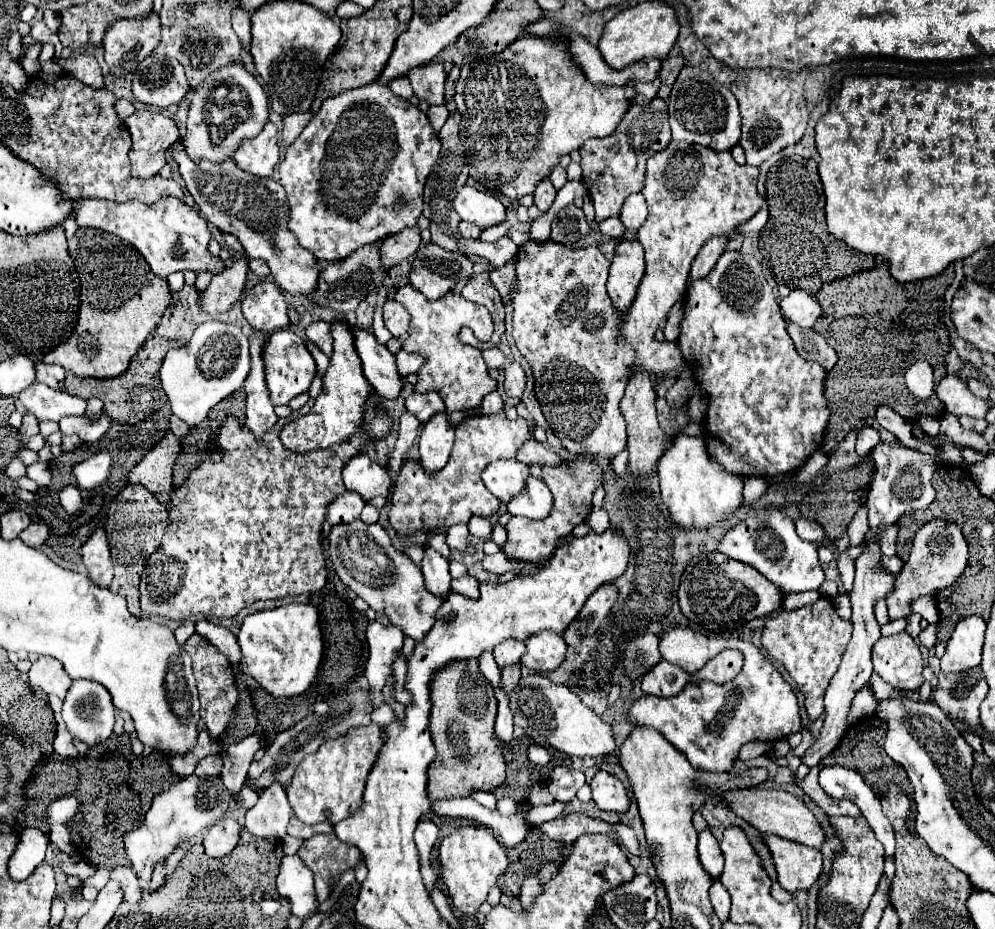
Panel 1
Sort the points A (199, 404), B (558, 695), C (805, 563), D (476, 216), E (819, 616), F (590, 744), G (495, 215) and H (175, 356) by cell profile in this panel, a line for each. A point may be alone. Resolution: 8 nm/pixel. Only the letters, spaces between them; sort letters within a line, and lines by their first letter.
A H
B F
C
D G
E

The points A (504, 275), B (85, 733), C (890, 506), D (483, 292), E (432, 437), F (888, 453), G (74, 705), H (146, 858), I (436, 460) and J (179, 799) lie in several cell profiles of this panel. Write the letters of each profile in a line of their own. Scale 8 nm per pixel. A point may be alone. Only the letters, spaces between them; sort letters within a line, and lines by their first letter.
A
B G
C F
D
E I
H J

